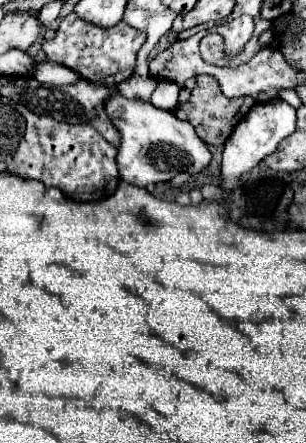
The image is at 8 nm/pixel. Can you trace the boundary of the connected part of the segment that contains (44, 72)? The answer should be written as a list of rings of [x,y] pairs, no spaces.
[[[49,60],[39,62],[39,66],[35,70],[35,78],[39,82],[49,82],[49,84],[73,84],[79,80],[79,76],[73,70],[61,66],[61,64],[49,62]]]

